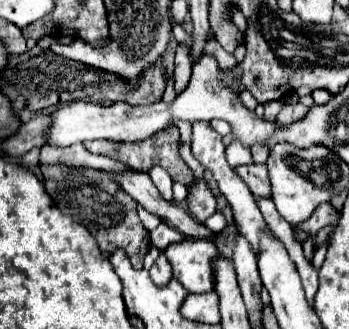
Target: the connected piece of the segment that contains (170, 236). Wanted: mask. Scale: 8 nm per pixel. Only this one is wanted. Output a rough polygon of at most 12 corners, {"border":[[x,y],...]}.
{"border":[[166,222],[150,232],[152,244],[160,252],[168,244],[184,240]]}

